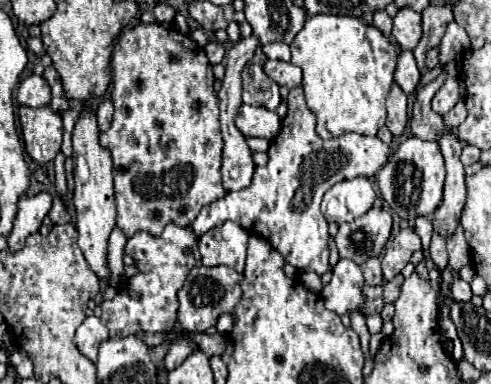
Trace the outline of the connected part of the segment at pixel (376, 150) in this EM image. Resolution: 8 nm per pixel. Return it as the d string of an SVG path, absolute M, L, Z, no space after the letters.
M302 87L288 93L288 113L282 119L282 131L270 141L268 165L256 167L250 187L230 191L226 197L204 205L192 221L194 233L200 237L224 221L234 221L250 235L264 237L290 265L300 271L314 271L324 275L330 271L328 263L328 223L320 211L322 195L338 181L354 179L358 175L372 177L390 155L390 147L378 137L358 133L344 133L342 139L324 141L316 133L316 117L306 107Z

